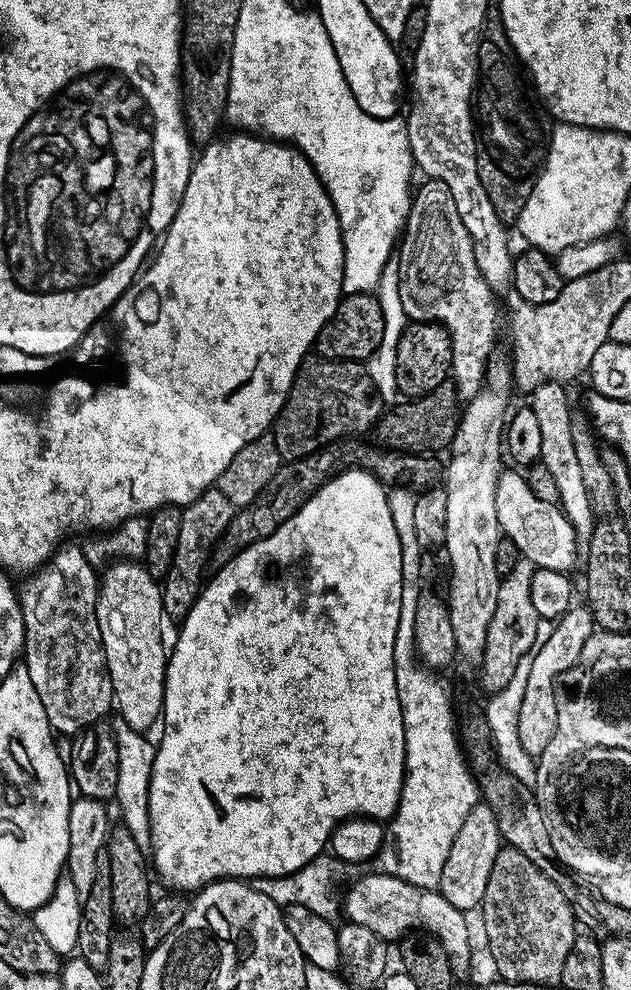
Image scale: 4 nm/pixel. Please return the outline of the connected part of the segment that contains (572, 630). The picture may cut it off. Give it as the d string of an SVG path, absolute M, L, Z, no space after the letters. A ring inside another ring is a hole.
M573 606L565 616L553 623L550 638L546 638L546 642L539 644L527 661L526 671L523 673L524 680L522 676L518 706L518 739L522 742L522 750L526 750L526 754L530 754L533 758L539 757L546 749L558 726L558 707L555 701L556 680L566 670L575 666L582 654L582 646L586 646L593 631L592 613L587 607Z

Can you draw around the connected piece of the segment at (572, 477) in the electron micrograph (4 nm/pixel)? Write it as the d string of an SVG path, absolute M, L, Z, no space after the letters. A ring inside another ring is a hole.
M547 380L537 388L531 389L530 407L534 415L538 417L538 427L542 433L542 450L539 463L550 470L554 482L558 486L558 498L560 509L566 514L566 518L572 524L575 539L587 542L592 536L594 513L589 502L586 484L582 482L582 466L578 463L578 454L574 451L574 438L570 435L570 422L574 406L568 402L568 392L563 383L555 380Z

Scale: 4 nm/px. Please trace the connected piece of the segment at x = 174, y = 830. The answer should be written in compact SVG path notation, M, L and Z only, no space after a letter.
M350 470L350 471L349 471L349 472L343 472L343 473L342 473L342 474L338 474L338 475L337 475L337 476L335 476L335 478L333 478L333 479L332 479L332 480L328 480L328 481L327 481L327 482L325 482L325 484L323 484L323 486L321 486L321 487L320 487L320 488L319 488L319 489L318 489L318 490L317 490L317 491L316 491L316 492L315 492L315 494L314 494L314 495L313 495L313 496L311 496L311 498L309 498L309 499L308 499L308 501L307 501L307 502L306 502L306 506L302 506L302 507L301 507L301 508L299 508L299 509L298 509L298 510L297 510L297 512L296 512L296 513L295 513L295 514L293 514L293 515L292 515L292 517L290 517L290 518L289 518L289 519L288 519L288 520L287 520L287 521L286 521L286 522L282 522L282 523L281 523L281 524L279 524L279 526L278 526L278 527L276 527L276 528L275 528L275 529L274 529L274 530L273 530L273 531L272 531L272 532L271 532L271 533L270 533L270 534L269 534L269 535L268 535L268 536L267 536L267 537L266 537L266 538L262 538L262 539L261 539L261 540L259 540L259 541L258 541L258 542L254 542L254 543L253 543L253 544L251 544L251 545L250 545L250 547L248 547L248 548L247 548L247 549L246 549L246 550L242 550L242 551L241 551L241 552L239 552L239 554L238 554L238 555L237 555L237 556L236 556L236 557L235 557L235 558L234 558L234 559L233 559L233 560L231 560L231 562L229 562L229 563L228 563L228 565L226 565L226 566L224 566L224 567L221 567L221 568L220 568L220 569L219 569L219 571L217 571L217 572L216 572L216 573L215 573L215 575L216 575L216 584L215 584L215 586L213 586L213 587L212 587L212 588L208 588L208 593L207 593L207 594L206 594L206 598L205 598L205 599L204 599L204 598L200 598L200 604L199 604L199 605L198 605L198 610L197 610L197 612L194 612L194 611L191 611L191 615L190 615L190 617L189 617L189 618L188 618L188 620L187 620L187 623L184 623L184 624L181 624L181 625L179 625L179 628L178 628L178 632L180 632L180 641L178 641L178 642L177 642L177 644L176 644L176 645L174 645L174 646L173 646L173 648L172 648L172 645L171 645L171 648L170 648L170 655L169 655L169 658L168 658L168 667L167 667L167 668L165 668L165 670L164 670L164 711L163 711L163 713L162 713L162 728L163 728L163 724L164 724L164 733L162 733L162 734L161 734L161 736L160 736L160 740L159 740L159 739L158 739L158 743L157 743L157 744L156 744L156 757L155 757L155 758L154 758L154 770L153 770L153 771L152 771L152 773L151 773L151 774L150 774L150 790L149 790L149 791L148 791L148 809L149 809L149 810L150 810L150 842L151 842L151 843L152 843L152 847L151 847L151 849L150 849L150 864L151 864L151 867L152 867L152 868L153 868L153 869L154 869L154 872L155 872L155 875L156 875L156 872L157 872L157 874L158 874L158 875L160 875L160 876L161 876L161 878L162 878L162 879L164 879L164 880L165 880L165 882L166 882L166 883L168 883L168 884L169 884L169 886L170 886L170 887L172 887L172 888L169 888L169 889L172 889L172 890L179 890L179 891L180 891L180 892L181 892L181 893L184 893L184 894L192 894L192 893L195 893L195 892L196 892L196 891L197 891L197 890L199 890L199 889L201 889L201 888L203 888L203 887L204 887L204 885L205 885L205 884L213 884L213 882L215 882L215 881L216 881L216 880L230 880L230 879L233 879L233 878L255 878L255 877L257 877L257 876L288 876L288 875L290 875L290 873L291 873L291 872L296 872L296 871L297 871L297 870L299 870L299 869L300 869L300 868L301 868L301 867L302 867L302 866L306 866L306 865L307 865L307 864L309 864L309 862L310 862L310 861L312 861L312 860L314 860L314 859L316 859L316 857L317 857L317 856L319 856L319 855L321 855L321 853L323 853L323 852L324 852L324 851L325 851L325 849L327 849L327 848L328 848L328 847L329 847L329 844L330 844L330 841L331 841L331 838L332 838L332 832L333 832L333 830L334 830L334 829L335 829L335 828L336 828L336 825L337 825L337 824L340 824L340 823L342 823L342 821L344 821L344 820L350 820L350 819L352 819L352 817L353 817L353 816L367 816L367 817L368 817L368 819L370 819L370 820L378 820L378 821L381 821L381 822L387 822L387 821L389 821L389 820L391 820L391 818L392 818L392 815L393 815L393 814L394 814L394 813L395 813L395 812L396 812L396 807L397 807L397 806L398 806L398 802L399 802L399 801L400 801L400 795L401 795L401 794L402 794L402 786L403 786L403 785L404 785L404 755L405 755L405 754L406 754L406 742L405 742L405 741L404 741L404 715L403 715L403 714L402 714L402 706L401 706L401 705L400 705L400 703L399 703L399 702L398 702L398 686L397 686L397 685L396 685L396 671L395 671L395 670L394 670L394 638L395 638L395 637L396 637L396 635L397 635L397 634L398 634L398 614L402 614L402 542L398 542L398 530L394 530L394 518L390 518L390 506L389 506L389 505L388 505L388 493L387 493L387 491L386 491L386 488L385 488L385 485L383 485L383 484L381 484L381 483L380 483L380 481L379 481L379 480L377 480L377 479L376 479L376 477L375 477L375 476L373 476L373 475L372 475L372 473L370 473L370 472L363 472L363 471L362 471L362 470Z

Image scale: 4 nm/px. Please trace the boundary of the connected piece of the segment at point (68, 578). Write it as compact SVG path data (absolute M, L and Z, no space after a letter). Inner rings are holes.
M79 543L67 544L57 547L48 563L31 577L33 580L28 592L19 593L20 609L24 615L22 660L30 674L30 682L34 682L34 690L38 690L38 698L42 698L42 706L53 733L79 734L85 728L101 723L104 715L113 711L114 701L112 683L104 661L104 647L100 641L100 627L96 621L98 572L92 569L95 568L93 561L85 556Z

